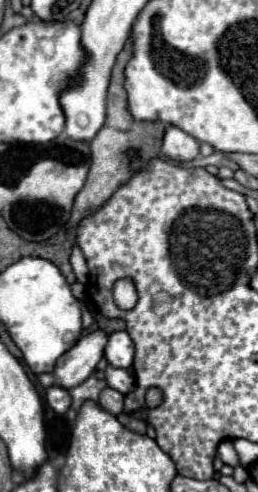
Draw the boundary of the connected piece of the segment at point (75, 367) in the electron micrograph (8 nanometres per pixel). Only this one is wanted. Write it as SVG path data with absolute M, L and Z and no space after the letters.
M93 331L81 337L71 351L63 353L55 363L53 377L55 385L63 389L71 389L83 383L97 367L99 359L103 357L103 347L107 343L107 335L103 331Z

